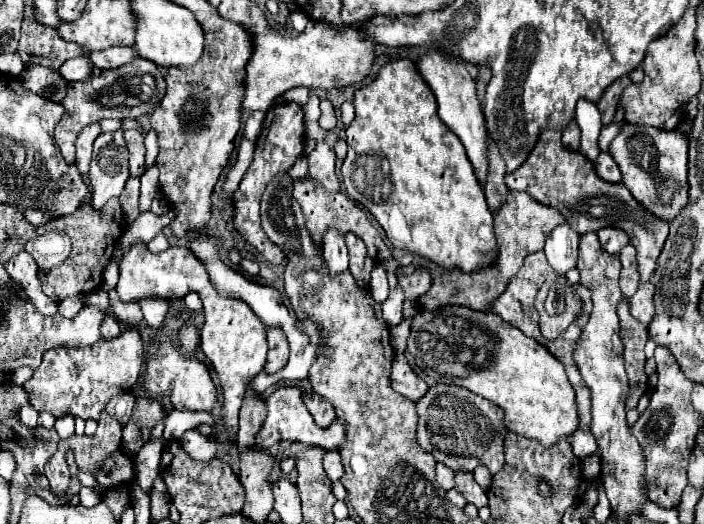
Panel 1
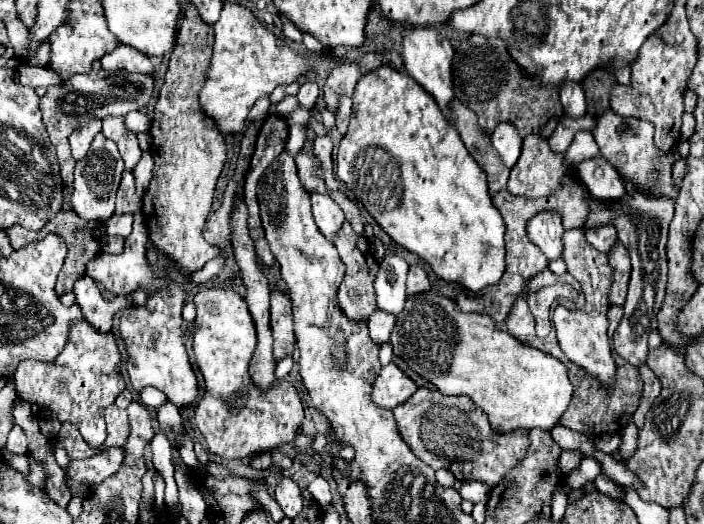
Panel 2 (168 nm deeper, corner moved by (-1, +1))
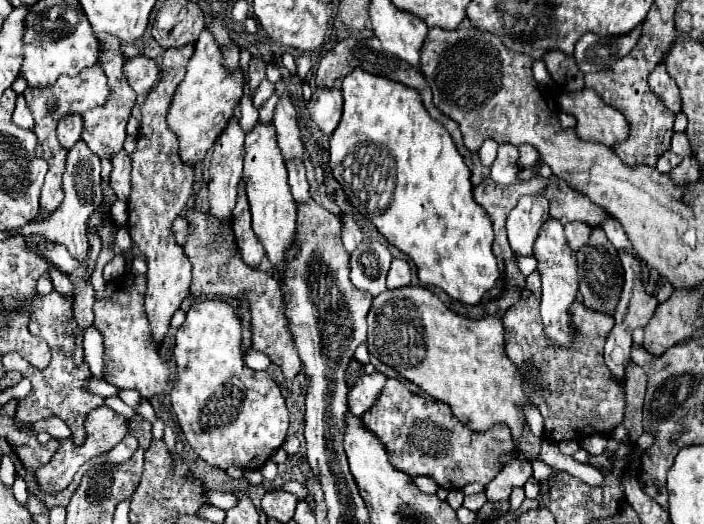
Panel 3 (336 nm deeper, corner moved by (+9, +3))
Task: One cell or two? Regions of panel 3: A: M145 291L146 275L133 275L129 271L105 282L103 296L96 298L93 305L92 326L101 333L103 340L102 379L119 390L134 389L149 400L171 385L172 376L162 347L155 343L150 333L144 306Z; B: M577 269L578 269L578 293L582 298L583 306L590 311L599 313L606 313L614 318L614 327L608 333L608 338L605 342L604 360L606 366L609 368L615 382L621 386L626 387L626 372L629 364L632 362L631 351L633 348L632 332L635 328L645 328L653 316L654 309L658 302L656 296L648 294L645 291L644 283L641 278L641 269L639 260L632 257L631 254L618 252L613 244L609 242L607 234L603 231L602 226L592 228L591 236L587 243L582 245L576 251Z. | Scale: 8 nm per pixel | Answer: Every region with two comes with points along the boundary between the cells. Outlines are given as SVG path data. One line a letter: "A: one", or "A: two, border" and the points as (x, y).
A: one
B: two, border (620, 252), (618, 256), (623, 269), (623, 283), (613, 315)

